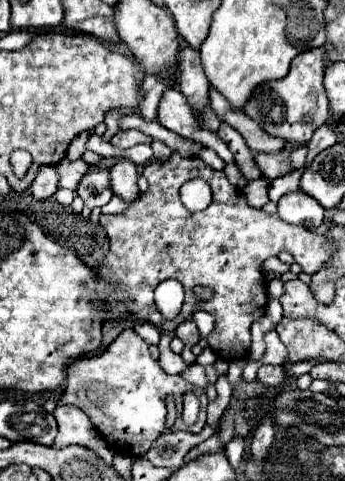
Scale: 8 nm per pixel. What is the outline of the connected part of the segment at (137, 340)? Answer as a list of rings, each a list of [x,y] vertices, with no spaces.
[[[125,329],[101,355],[77,359],[77,361],[73,361],[67,367],[67,387],[63,391],[61,403],[75,405],[81,411],[85,411],[87,417],[91,419],[91,423],[95,425],[95,429],[105,437],[105,441],[111,447],[121,449],[121,451],[125,451],[125,453],[129,453],[133,457],[139,457],[139,455],[147,453],[147,449],[151,449],[155,437],[159,437],[159,433],[165,431],[165,397],[173,395],[175,401],[177,401],[177,411],[183,411],[183,395],[185,393],[195,393],[197,395],[201,411],[199,411],[197,423],[193,427],[185,425],[183,419],[181,419],[181,413],[179,413],[179,419],[173,425],[173,429],[199,433],[203,429],[203,425],[205,425],[205,409],[207,409],[207,395],[205,395],[205,391],[201,387],[195,387],[195,385],[187,383],[181,375],[167,375],[159,367],[159,363],[155,359],[151,359],[149,345],[133,329]]]

